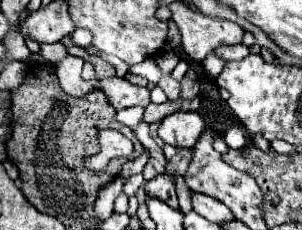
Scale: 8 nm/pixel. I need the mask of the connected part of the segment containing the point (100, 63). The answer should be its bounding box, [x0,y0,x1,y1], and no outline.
[80,53,116,79]

